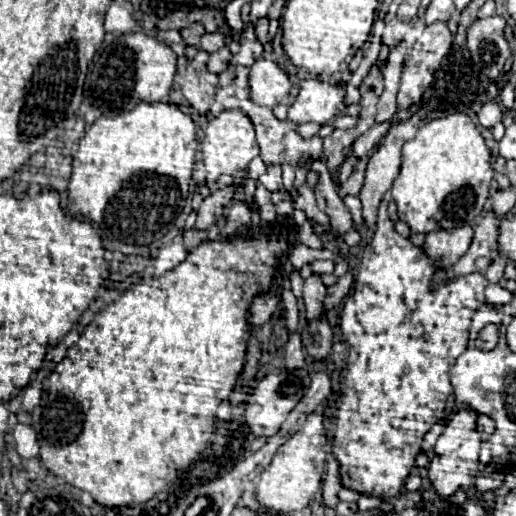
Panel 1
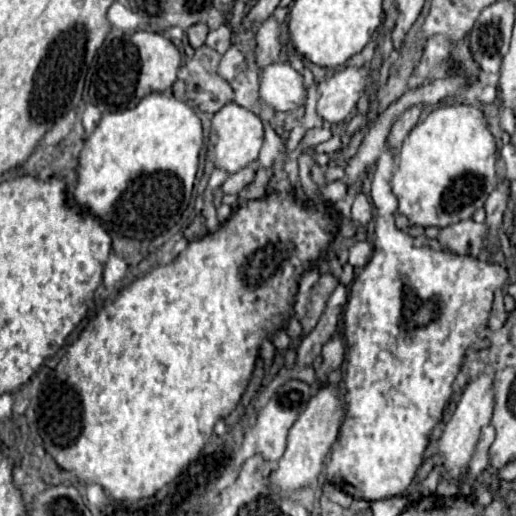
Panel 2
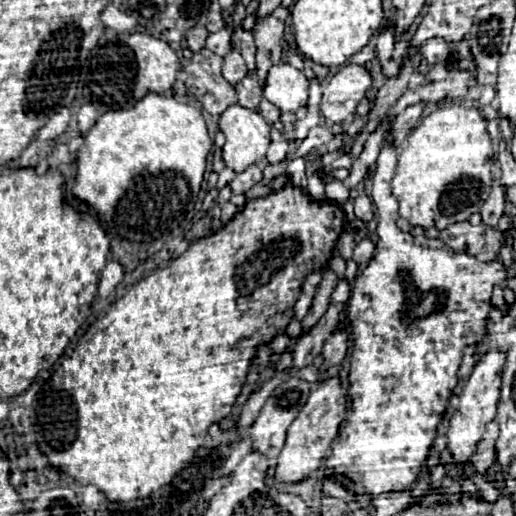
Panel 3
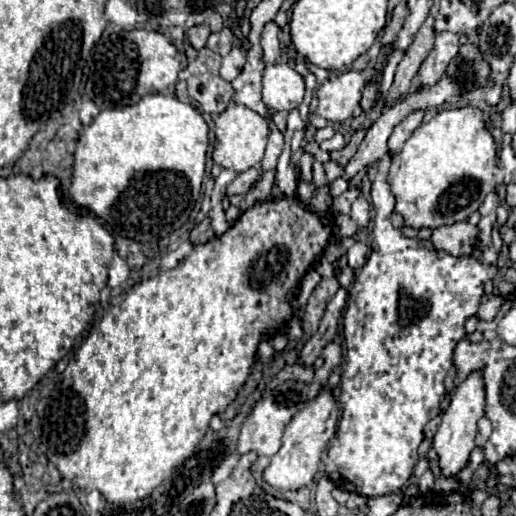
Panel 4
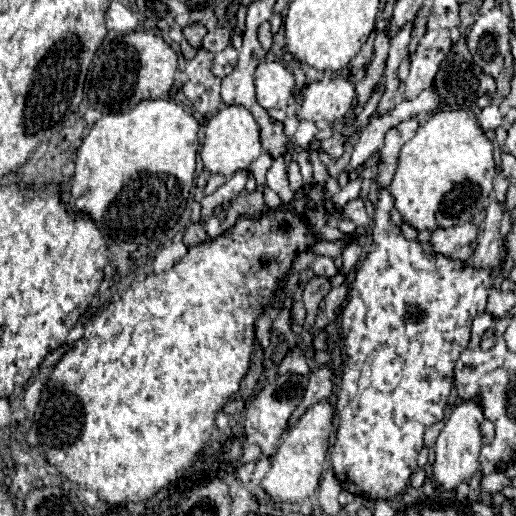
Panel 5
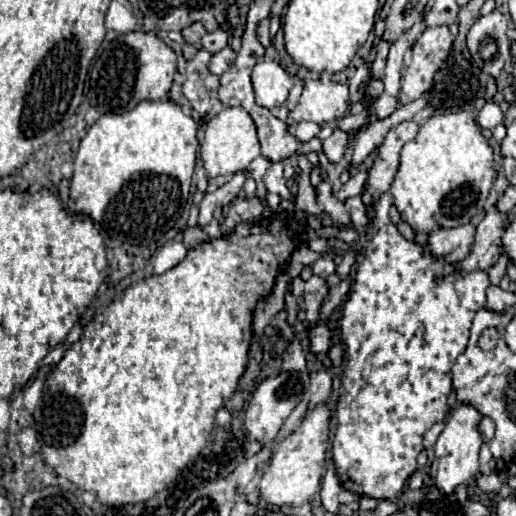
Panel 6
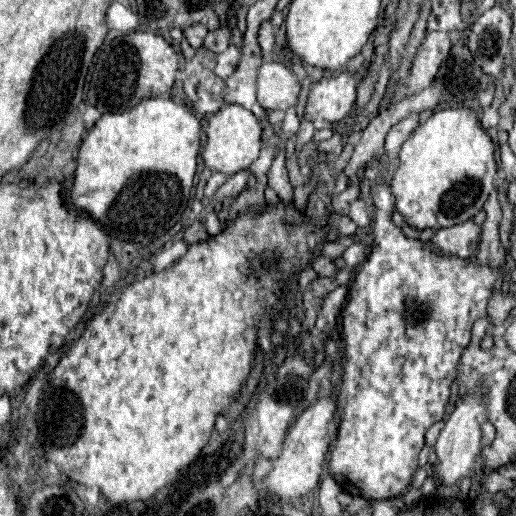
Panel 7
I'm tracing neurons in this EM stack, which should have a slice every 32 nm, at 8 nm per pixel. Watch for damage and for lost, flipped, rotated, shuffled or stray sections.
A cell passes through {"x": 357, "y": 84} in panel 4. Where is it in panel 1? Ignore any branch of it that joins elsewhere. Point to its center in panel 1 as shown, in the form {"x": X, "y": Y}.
{"x": 317, "y": 102}

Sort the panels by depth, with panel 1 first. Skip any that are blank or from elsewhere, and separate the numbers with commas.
1, 6, 5, 7, 4, 2, 3

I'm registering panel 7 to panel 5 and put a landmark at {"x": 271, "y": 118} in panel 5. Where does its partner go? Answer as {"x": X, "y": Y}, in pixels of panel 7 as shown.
{"x": 271, "y": 118}

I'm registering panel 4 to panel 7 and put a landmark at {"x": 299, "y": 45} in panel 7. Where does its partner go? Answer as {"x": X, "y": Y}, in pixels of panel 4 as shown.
{"x": 302, "y": 46}

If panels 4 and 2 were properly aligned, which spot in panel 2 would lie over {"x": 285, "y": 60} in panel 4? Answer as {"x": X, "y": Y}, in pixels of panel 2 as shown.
{"x": 282, "y": 58}

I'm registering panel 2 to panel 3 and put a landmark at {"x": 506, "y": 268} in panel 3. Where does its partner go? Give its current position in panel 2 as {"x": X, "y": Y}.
{"x": 508, "y": 272}

